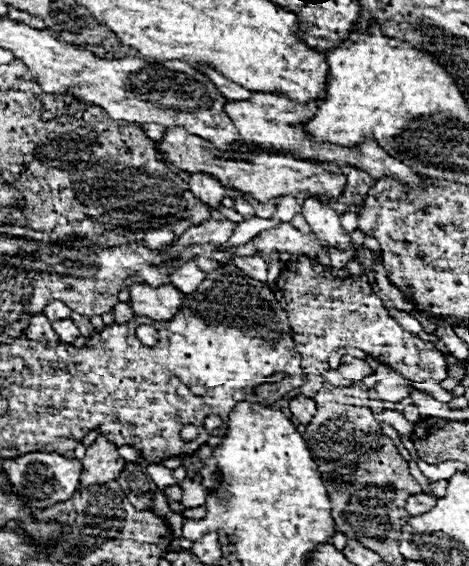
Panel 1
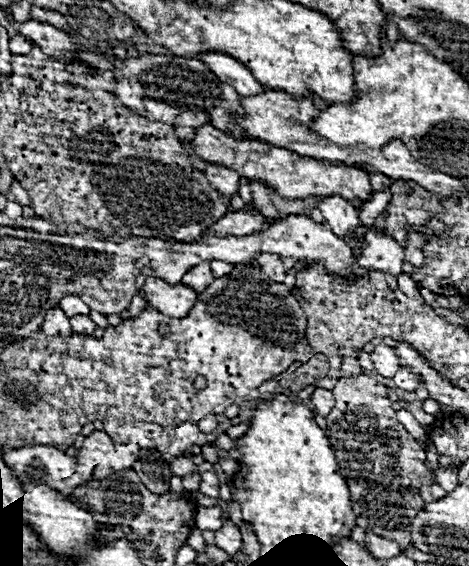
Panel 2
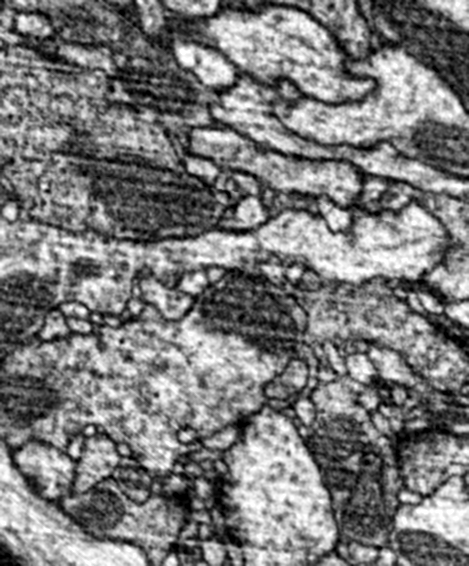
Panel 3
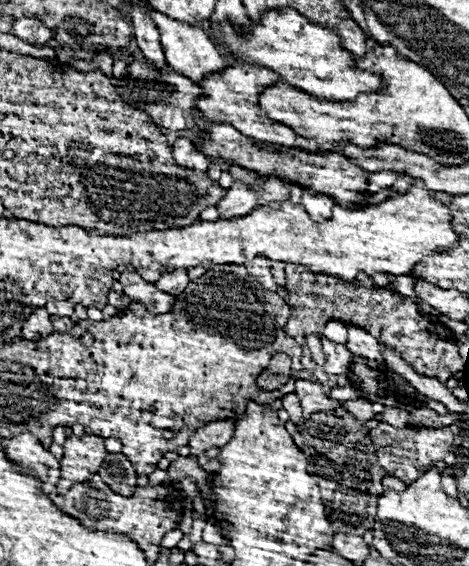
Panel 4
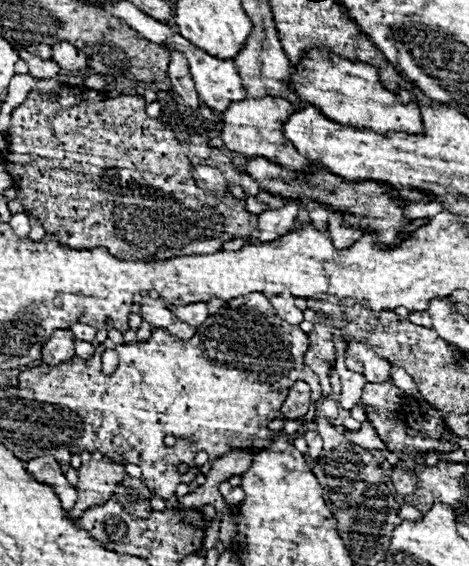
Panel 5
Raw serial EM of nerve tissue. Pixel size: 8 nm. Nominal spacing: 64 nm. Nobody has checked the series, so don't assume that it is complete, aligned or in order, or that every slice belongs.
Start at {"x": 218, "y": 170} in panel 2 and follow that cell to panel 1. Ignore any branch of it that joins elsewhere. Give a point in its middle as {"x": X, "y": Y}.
{"x": 209, "y": 189}

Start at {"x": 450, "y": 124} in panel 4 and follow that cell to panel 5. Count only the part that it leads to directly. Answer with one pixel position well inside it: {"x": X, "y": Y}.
{"x": 452, "y": 154}

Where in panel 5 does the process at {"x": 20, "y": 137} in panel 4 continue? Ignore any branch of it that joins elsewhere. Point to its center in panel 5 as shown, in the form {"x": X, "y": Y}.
{"x": 94, "y": 168}

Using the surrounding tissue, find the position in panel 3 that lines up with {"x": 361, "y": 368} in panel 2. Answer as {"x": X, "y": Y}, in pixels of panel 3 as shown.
{"x": 340, "y": 378}

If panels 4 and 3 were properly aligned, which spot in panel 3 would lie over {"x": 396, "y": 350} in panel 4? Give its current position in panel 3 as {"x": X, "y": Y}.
{"x": 412, "y": 357}

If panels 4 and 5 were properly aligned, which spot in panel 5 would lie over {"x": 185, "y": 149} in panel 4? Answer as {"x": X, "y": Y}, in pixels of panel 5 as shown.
{"x": 211, "y": 179}

